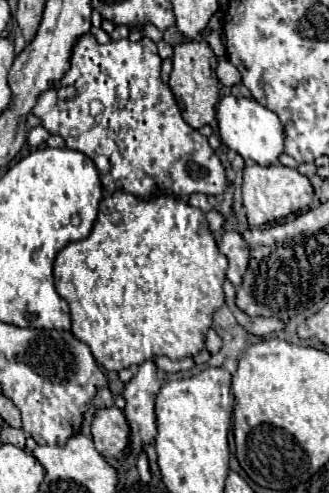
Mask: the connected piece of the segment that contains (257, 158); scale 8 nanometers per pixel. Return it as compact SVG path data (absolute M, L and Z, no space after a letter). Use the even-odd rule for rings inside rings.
M225 95L217 103L217 123L221 141L237 151L245 161L255 161L259 165L271 165L277 161L279 153L283 153L283 127L275 113L267 107L259 105L255 99Z

